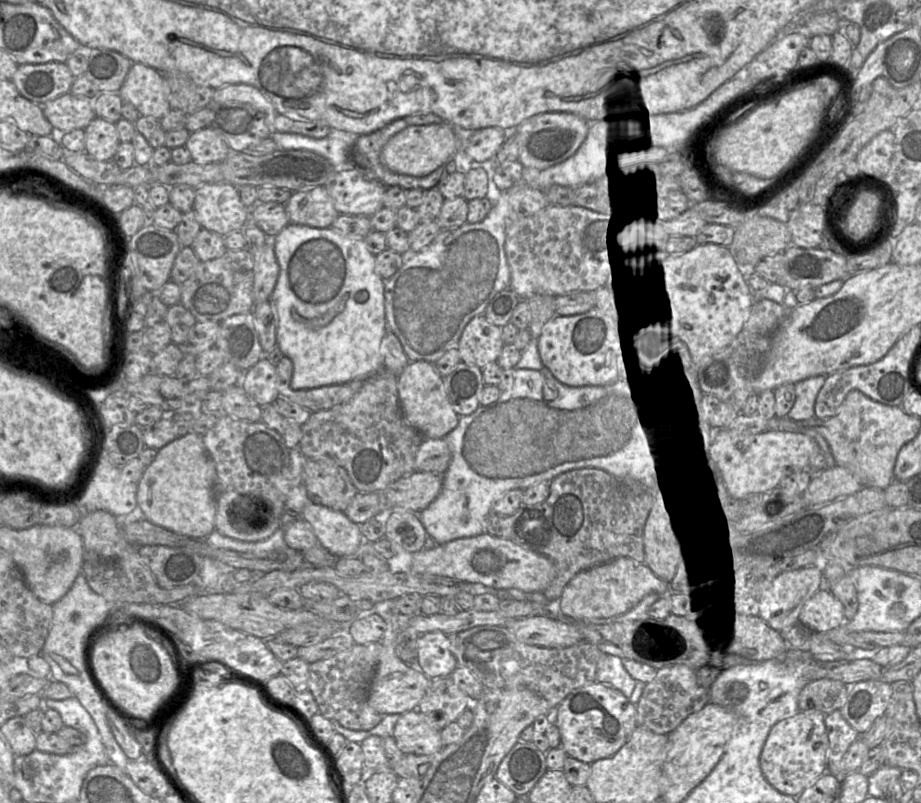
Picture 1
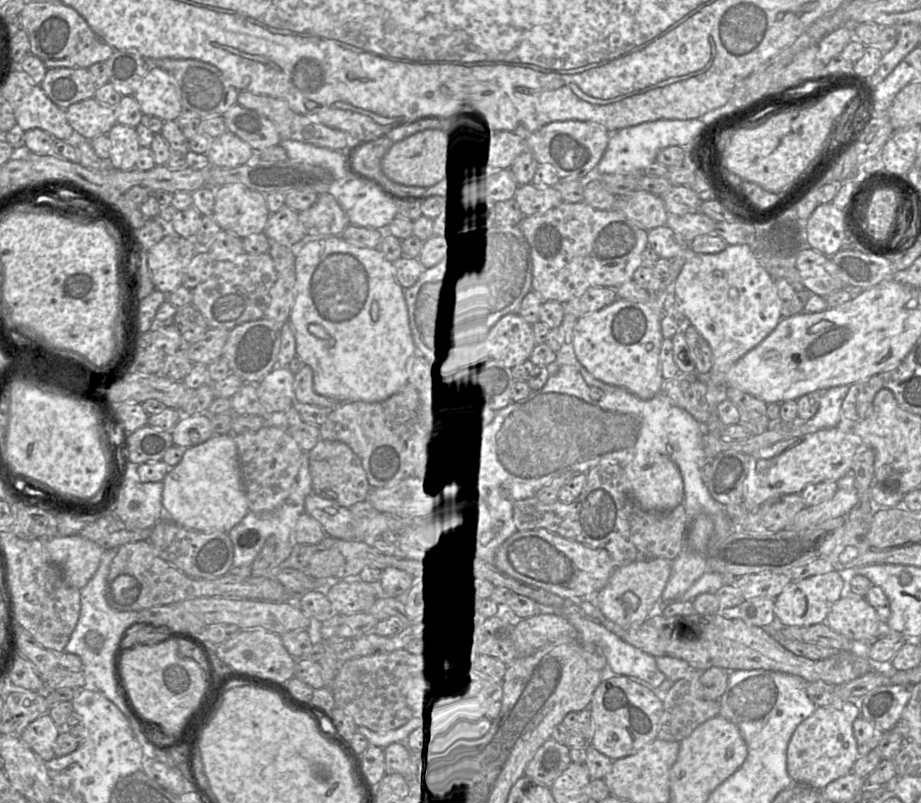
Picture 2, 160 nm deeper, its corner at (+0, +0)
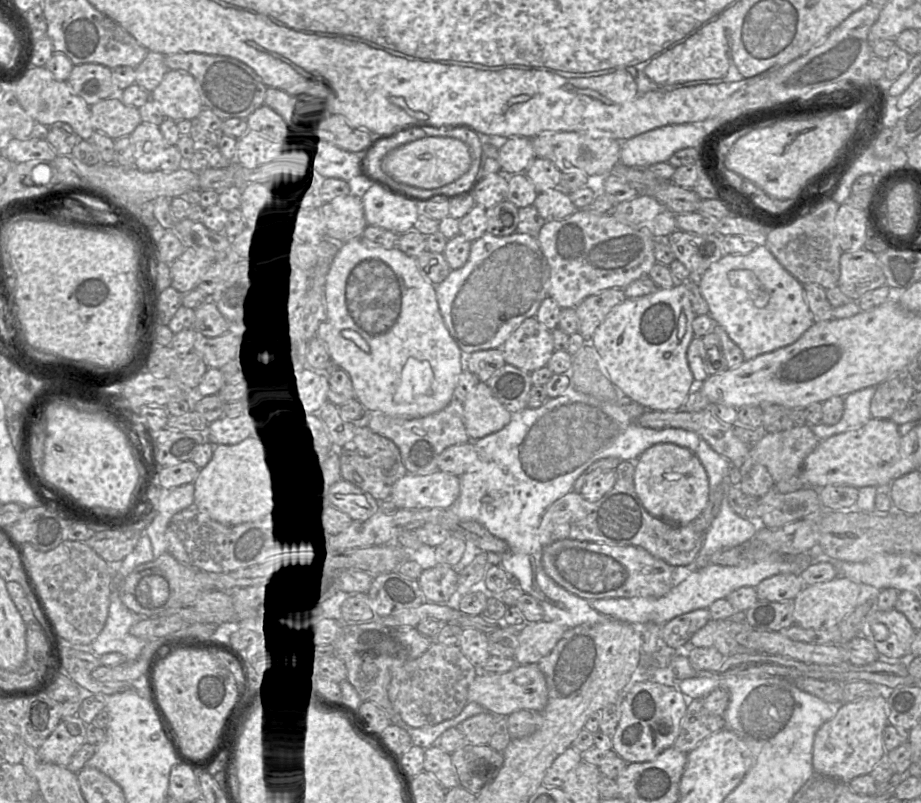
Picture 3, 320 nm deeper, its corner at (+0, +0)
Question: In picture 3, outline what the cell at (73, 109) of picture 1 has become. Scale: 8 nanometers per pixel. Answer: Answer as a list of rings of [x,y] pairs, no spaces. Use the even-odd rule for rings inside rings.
[[[116,95],[101,100],[90,106],[91,123],[97,132],[101,132],[111,139],[129,137],[130,134],[142,123],[139,109],[125,105]]]

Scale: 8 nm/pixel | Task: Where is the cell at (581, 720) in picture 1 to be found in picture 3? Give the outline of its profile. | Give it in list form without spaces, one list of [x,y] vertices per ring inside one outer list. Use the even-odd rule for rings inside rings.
[[[650,681],[635,682],[626,687],[618,705],[620,719],[612,738],[612,751],[627,763],[650,762],[667,748],[672,748],[680,733],[688,700],[677,687]]]

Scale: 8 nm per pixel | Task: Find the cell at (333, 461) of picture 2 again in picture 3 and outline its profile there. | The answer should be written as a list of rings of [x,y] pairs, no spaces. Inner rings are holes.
[[[357,426],[352,440],[335,452],[335,475],[337,480],[348,481],[377,501],[386,501],[397,480],[407,474],[397,446],[367,426]]]

